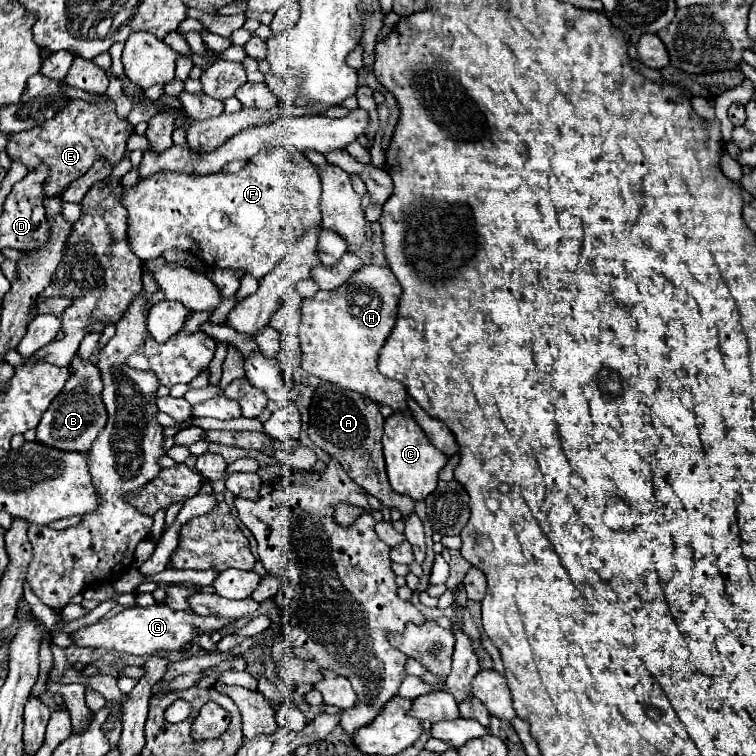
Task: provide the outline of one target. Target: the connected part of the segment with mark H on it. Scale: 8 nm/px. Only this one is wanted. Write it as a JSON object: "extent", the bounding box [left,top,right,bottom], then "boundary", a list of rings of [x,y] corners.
{"extent":[298,263,408,411],"boundary":[[[368,263],[354,271],[336,291],[318,291],[310,301],[304,299],[298,331],[302,369],[324,381],[332,381],[342,389],[364,393],[372,401],[388,405],[394,411],[408,409],[404,385],[386,379],[376,367],[378,351],[396,323],[400,293],[402,287],[388,267]]]}

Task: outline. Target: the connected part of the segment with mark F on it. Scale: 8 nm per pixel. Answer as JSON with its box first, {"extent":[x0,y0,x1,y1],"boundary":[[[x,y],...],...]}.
{"extent":[120,147,320,277],"boundary":[[[272,147],[272,149],[262,149],[260,153],[256,153],[256,157],[252,157],[238,173],[212,173],[212,175],[186,175],[186,173],[172,173],[172,171],[164,171],[164,173],[154,173],[150,177],[138,179],[136,185],[126,187],[120,185],[120,199],[122,205],[128,211],[128,243],[134,251],[134,255],[142,261],[152,259],[152,257],[160,257],[166,249],[178,247],[184,251],[190,251],[192,255],[196,255],[198,259],[202,259],[208,267],[220,267],[220,269],[242,269],[246,273],[250,273],[252,277],[264,277],[266,273],[270,273],[279,261],[286,255],[282,251],[282,239],[300,239],[312,225],[320,227],[320,209],[318,209],[318,201],[320,201],[320,179],[318,173],[314,169],[314,165],[296,149],[280,149],[280,147]]]}

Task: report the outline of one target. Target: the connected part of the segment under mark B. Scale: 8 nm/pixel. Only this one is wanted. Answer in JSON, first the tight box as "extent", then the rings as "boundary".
{"extent":[36,357,106,453],"boundary":[[[78,357],[76,361],[72,361],[72,367],[76,373],[70,375],[64,389],[60,391],[60,397],[56,397],[56,401],[52,401],[52,405],[42,415],[36,427],[36,441],[58,451],[86,453],[92,441],[98,437],[98,433],[106,425],[106,409],[100,399],[102,379],[100,379],[98,367],[94,367],[90,361],[80,361]]]}

